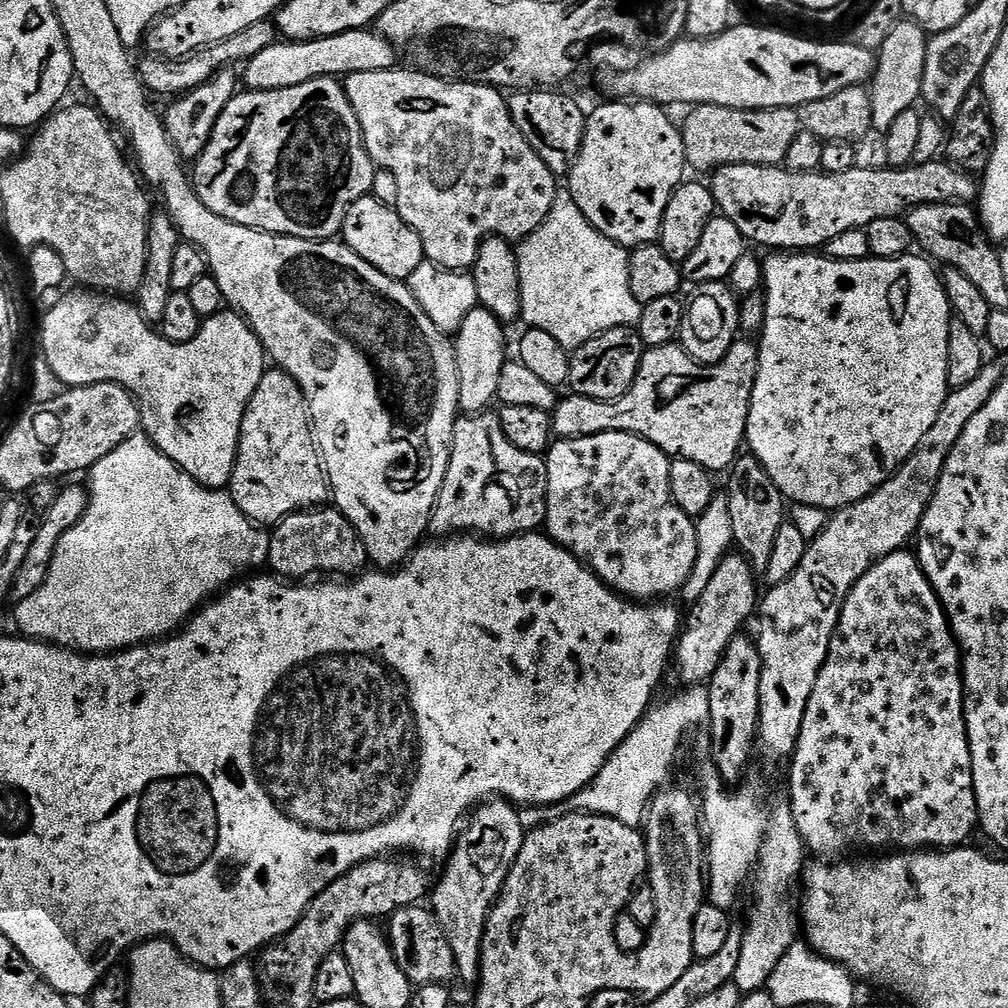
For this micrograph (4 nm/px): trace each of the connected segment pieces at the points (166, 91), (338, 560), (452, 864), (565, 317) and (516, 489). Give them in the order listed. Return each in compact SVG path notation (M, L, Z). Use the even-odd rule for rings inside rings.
M271 19L262 22L254 22L242 34L234 34L234 38L226 38L217 44L207 44L204 48L199 48L196 52L183 58L169 58L155 54L145 55L144 61L139 61L138 71L140 80L149 93L157 92L160 96L175 97L205 84L210 78L214 78L217 72L231 69L232 64L243 65L245 62L254 59L266 46L277 43L278 29Z
M334 506L297 510L275 525L268 538L267 567L280 578L308 578L311 572L341 572L341 577L352 578L363 573L369 564L359 534Z
M503 798L485 799L459 829L446 860L444 877L437 884L435 881L431 889L430 907L450 942L450 950L454 950L456 976L468 984L479 981L480 951L488 914L500 897L508 871L518 858L518 850L522 850L525 835L526 825L517 805Z
M571 191L557 195L556 205L550 214L529 236L519 241L516 248L518 278L520 279L520 315L528 328L546 330L554 342L566 349L580 348L598 334L611 328L632 326L640 319L641 304L630 290L628 274L629 253L621 245L606 238L582 214L578 204L572 200Z
M492 410L459 417L452 435L452 453L446 466L446 478L436 499L436 509L432 512L430 532L436 538L448 538L457 528L457 533L479 534L484 538L507 538L522 536L525 532L535 532L548 518L548 466L543 455L526 450L518 450L502 430L499 415Z

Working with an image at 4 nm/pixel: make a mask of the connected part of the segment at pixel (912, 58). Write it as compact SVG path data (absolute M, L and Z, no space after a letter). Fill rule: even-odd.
M901 19L899 24L886 34L886 42L878 50L876 71L870 81L870 110L872 111L872 132L883 134L891 124L906 114L906 110L916 108L921 99L922 74L926 70L926 50L929 37L914 20Z

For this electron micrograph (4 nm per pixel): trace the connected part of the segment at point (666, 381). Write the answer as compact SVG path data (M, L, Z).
M737 339L719 362L707 366L689 356L676 342L649 348L644 353L630 390L622 398L595 400L575 394L568 394L565 400L563 397L550 412L553 437L573 440L599 432L632 432L658 446L658 450L662 450L670 458L698 462L698 466L708 472L723 473L736 463L737 455L746 440L744 431L748 425L748 403L752 397L752 386L756 381L756 367L760 357L757 345L748 340L751 339Z

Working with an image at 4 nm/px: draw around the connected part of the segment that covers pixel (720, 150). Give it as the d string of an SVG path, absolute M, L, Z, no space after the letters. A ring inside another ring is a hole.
M698 104L691 109L692 112L684 120L682 131L684 134L684 159L689 169L697 168L700 172L711 174L722 166L730 166L731 164L767 164L769 166L783 165L786 158L786 150L790 150L791 143L798 133L802 131L800 126L800 113L794 108L727 108L726 106L714 106L713 104Z

